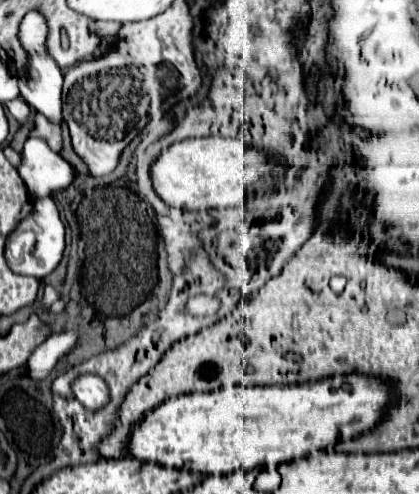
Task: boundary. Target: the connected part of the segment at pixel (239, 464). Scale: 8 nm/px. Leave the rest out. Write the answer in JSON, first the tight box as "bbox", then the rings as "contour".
{"bbox":[129,373,391,475],"contour":[[[363,373],[335,375],[303,385],[237,385],[211,393],[191,393],[169,399],[147,413],[131,433],[129,453],[139,461],[155,461],[203,475],[277,467],[355,439],[359,433],[369,433],[375,421],[383,421],[387,401],[391,401],[391,385],[363,377]]]}

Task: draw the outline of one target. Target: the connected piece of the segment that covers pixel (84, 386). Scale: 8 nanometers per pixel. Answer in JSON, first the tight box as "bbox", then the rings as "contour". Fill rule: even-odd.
{"bbox":[73,375,109,409],"contour":[[[81,375],[73,383],[73,395],[87,409],[103,409],[103,405],[107,405],[109,389],[107,389],[107,383],[101,377]]]}

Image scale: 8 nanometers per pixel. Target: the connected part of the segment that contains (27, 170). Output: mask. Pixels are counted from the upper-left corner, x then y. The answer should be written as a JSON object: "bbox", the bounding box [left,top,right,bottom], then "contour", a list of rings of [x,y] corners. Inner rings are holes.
{"bbox":[17,137,77,197],"contour":[[[29,137],[21,155],[23,161],[17,171],[35,197],[47,197],[53,191],[67,189],[77,177],[75,167],[51,151],[41,137]]]}

